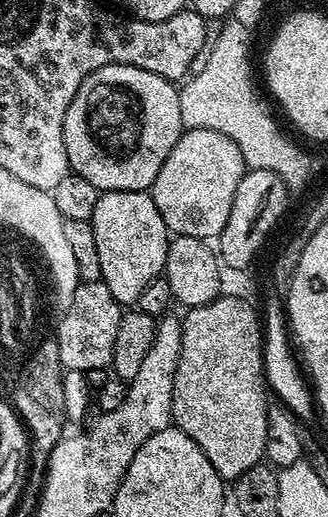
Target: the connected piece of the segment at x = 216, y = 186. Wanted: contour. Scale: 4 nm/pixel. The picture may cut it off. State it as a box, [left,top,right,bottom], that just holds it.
[153,128,246,239]

